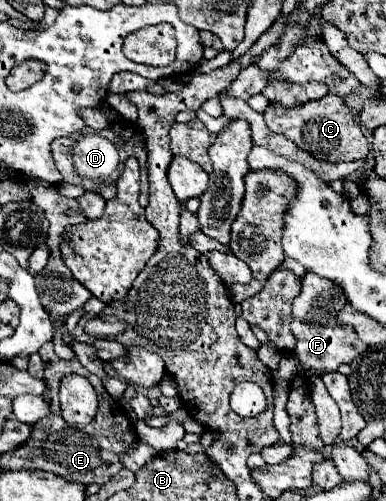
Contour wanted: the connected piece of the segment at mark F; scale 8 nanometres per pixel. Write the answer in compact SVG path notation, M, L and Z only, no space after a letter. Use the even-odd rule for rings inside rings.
M310 271L304 275L302 293L294 301L294 319L290 327L296 337L294 353L300 365L306 367L310 375L322 375L328 371L336 371L342 363L352 363L360 353L364 353L364 349L368 349L368 345L358 339L356 331L350 325L334 323L338 311L344 305L346 305L346 297L338 285ZM318 321L326 321L326 323L318 323Z

